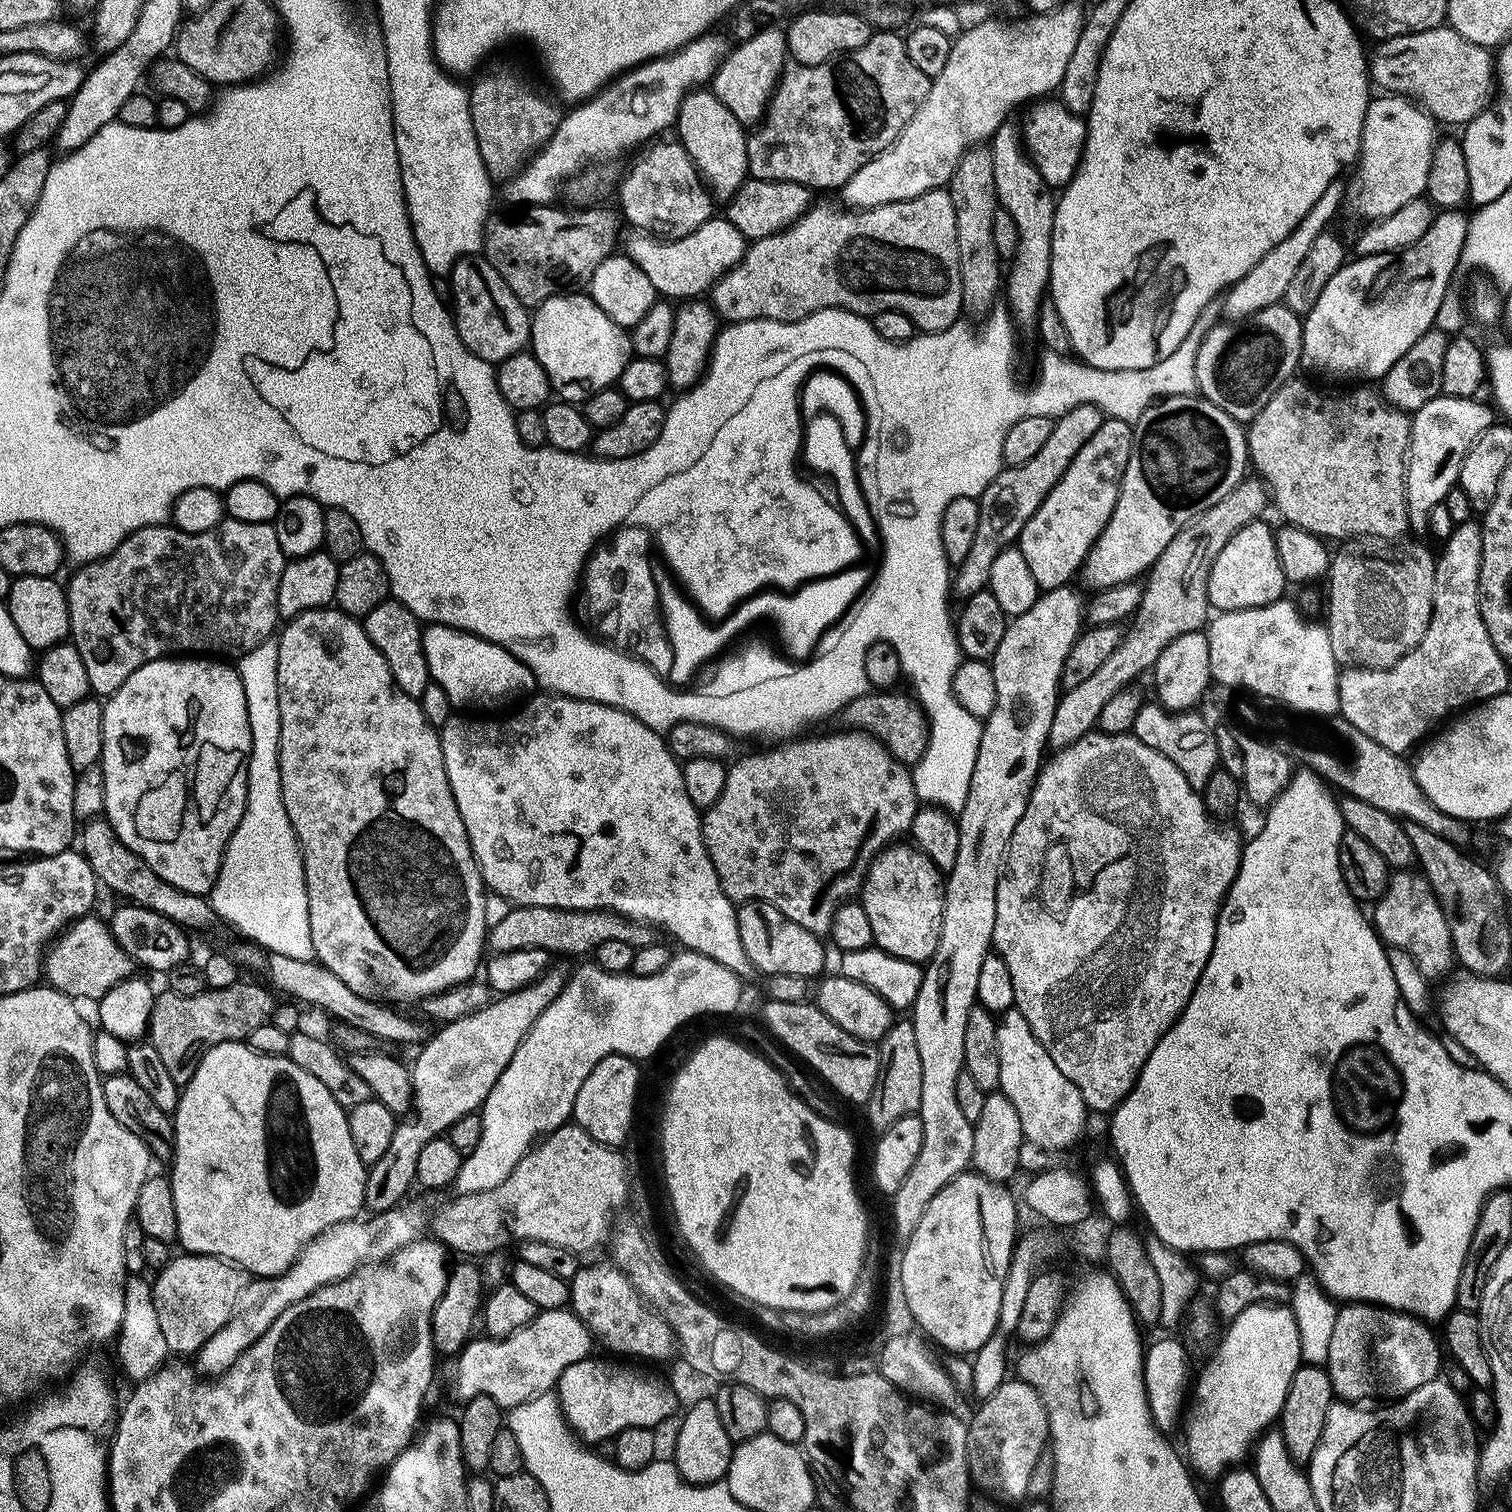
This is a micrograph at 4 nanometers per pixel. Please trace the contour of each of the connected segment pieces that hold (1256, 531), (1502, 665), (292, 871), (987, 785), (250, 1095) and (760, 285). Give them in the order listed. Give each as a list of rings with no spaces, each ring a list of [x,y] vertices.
[[[1263,519],[1250,522],[1222,546],[1222,554],[1214,558],[1208,579],[1208,603],[1220,612],[1233,612],[1243,608],[1257,608],[1273,604],[1285,595],[1286,581],[1276,549],[1276,534],[1264,525]]]
[[[1458,524],[1441,548],[1444,549],[1438,552],[1436,562],[1432,617],[1422,642],[1389,668],[1348,666],[1339,673],[1339,715],[1386,750],[1399,754],[1407,753],[1407,748],[1415,749],[1439,720],[1447,721],[1465,706],[1509,691],[1509,665],[1498,654],[1480,613],[1481,525]]]
[[[263,640],[254,650],[243,653],[238,660],[238,671],[242,686],[246,690],[246,714],[250,718],[250,738],[252,749],[248,755],[248,789],[246,790],[246,810],[238,830],[228,843],[224,861],[216,884],[210,893],[212,911],[228,924],[233,924],[246,940],[257,944],[264,952],[273,956],[310,960],[316,955],[314,942],[310,938],[310,914],[304,881],[304,863],[300,857],[300,843],[292,829],[286,806],[282,802],[282,774],[278,766],[278,734],[280,715],[278,714],[278,646],[276,640]]]
[[[1072,586],[1055,588],[1049,592],[1041,591],[1034,606],[1030,606],[1026,614],[1018,614],[1009,619],[1006,634],[1002,634],[1002,643],[990,661],[996,691],[994,710],[983,721],[978,742],[978,758],[974,762],[974,774],[970,778],[970,790],[958,813],[958,858],[954,858],[954,866],[947,872],[942,884],[944,909],[940,941],[932,959],[927,961],[922,986],[918,986],[918,998],[910,1009],[914,1038],[918,1041],[918,1058],[922,1058],[922,1102],[918,1113],[922,1122],[922,1150],[918,1150],[918,1158],[914,1158],[910,1174],[906,1174],[906,1182],[902,1182],[902,1186],[898,1186],[898,1190],[890,1196],[892,1224],[901,1238],[914,1234],[918,1222],[922,1222],[922,1214],[930,1198],[934,1198],[934,1194],[938,1194],[942,1186],[949,1184],[972,1163],[974,1124],[962,1114],[958,1097],[954,1095],[954,1082],[958,1082],[958,1074],[964,1071],[962,1041],[966,1034],[966,1014],[976,1003],[982,958],[986,958],[992,948],[996,891],[1006,864],[1008,843],[1014,834],[1014,826],[1018,826],[1022,814],[1026,814],[1032,787],[1036,785],[1036,776],[1040,773],[1042,761],[1045,759],[1050,722],[1054,718],[1058,693],[1061,691],[1060,675],[1070,654],[1070,646],[1074,646],[1074,642],[1080,637],[1085,620],[1085,597],[1080,597]]]
[[[235,1040],[222,1042],[208,1051],[198,1062],[194,1070],[194,1078],[183,1085],[180,1101],[174,1113],[176,1138],[174,1155],[170,1161],[170,1179],[174,1194],[174,1214],[178,1214],[178,1234],[176,1240],[185,1253],[194,1256],[216,1256],[243,1268],[245,1273],[256,1278],[279,1278],[295,1264],[300,1253],[312,1243],[312,1239],[322,1235],[328,1228],[341,1224],[361,1215],[364,1208],[364,1184],[368,1180],[366,1165],[358,1158],[358,1150],[354,1150],[354,1138],[350,1138],[348,1113],[307,1070],[295,1064],[287,1054],[271,1056],[265,1052],[255,1052],[247,1042]]]
[[[947,187],[918,194],[918,198],[863,210],[819,204],[809,208],[803,218],[783,232],[751,241],[744,249],[744,257],[712,285],[710,303],[721,321],[734,324],[747,320],[795,322],[823,308],[845,308],[847,312],[871,318],[876,312],[889,308],[908,315],[915,327],[925,333],[944,332],[961,319],[964,302],[956,211]]]

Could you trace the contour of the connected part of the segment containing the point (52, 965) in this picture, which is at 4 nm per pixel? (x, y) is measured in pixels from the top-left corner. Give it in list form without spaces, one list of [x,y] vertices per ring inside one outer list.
[[[96,914],[83,916],[69,924],[52,941],[42,961],[42,976],[47,987],[57,988],[70,997],[81,996],[82,999],[92,1002],[101,1000],[111,988],[118,986],[120,980],[127,980],[133,972],[134,965],[126,950],[118,946],[107,923],[103,919],[100,921]]]

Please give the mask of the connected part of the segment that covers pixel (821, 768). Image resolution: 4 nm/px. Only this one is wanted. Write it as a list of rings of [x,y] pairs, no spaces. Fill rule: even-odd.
[[[863,730],[844,731],[848,732],[832,732],[829,736],[808,736],[805,740],[792,738],[787,742],[777,743],[780,745],[770,749],[769,752],[752,752],[741,760],[733,759],[731,761],[733,764],[727,765],[726,786],[722,786],[722,794],[718,802],[714,802],[714,806],[710,806],[703,813],[700,825],[704,835],[704,845],[714,862],[714,870],[718,874],[722,890],[733,902],[764,900],[768,904],[773,904],[782,914],[786,914],[790,922],[798,922],[798,926],[810,930],[819,937],[831,933],[836,909],[841,904],[851,901],[859,893],[862,887],[862,872],[861,869],[856,869],[856,863],[859,862],[860,856],[864,862],[875,860],[889,844],[903,837],[900,835],[903,832],[905,835],[911,829],[912,819],[918,811],[918,797],[911,771],[899,760],[894,759],[875,736]]]

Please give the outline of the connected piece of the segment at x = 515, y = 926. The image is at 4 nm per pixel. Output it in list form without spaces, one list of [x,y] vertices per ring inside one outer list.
[[[526,906],[511,907],[501,922],[489,927],[487,947],[493,952],[513,952],[516,949],[538,948],[550,954],[593,953],[596,946],[611,939],[627,942],[638,949],[655,943],[655,931],[649,925],[627,921],[623,916],[608,911],[572,911],[558,907]]]

